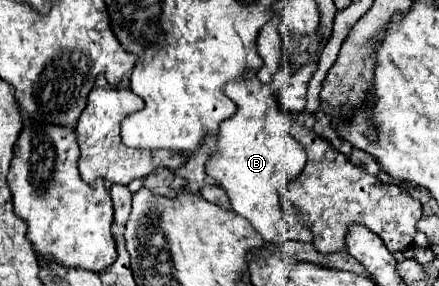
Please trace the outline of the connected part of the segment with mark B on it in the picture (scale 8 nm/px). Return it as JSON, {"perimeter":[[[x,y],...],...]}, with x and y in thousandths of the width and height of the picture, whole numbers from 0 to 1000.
{"perimeter":[[[651,210],[610,294],[592,287],[583,252],[560,252],[551,273],[510,294],[506,315],[538,364],[538,392],[501,434],[492,524],[478,538],[469,573],[474,615],[519,671],[528,734],[556,755],[601,846],[629,853],[651,839],[711,846],[711,811],[679,769],[683,748],[642,692],[651,636],[674,622],[697,573],[688,503],[661,469],[665,420],[629,343],[629,329],[656,301],[656,273],[670,252],[670,231]]]}

